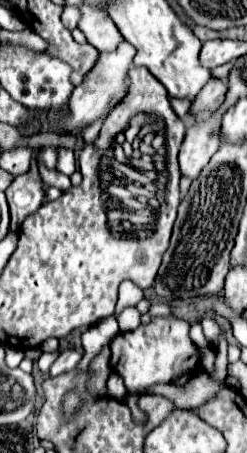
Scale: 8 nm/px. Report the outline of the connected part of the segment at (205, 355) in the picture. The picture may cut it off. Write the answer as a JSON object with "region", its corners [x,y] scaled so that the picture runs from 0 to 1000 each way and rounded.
{"region":[[[794,762],[810,777],[810,792],[826,806],[830,821],[858,821],[866,817],[866,801],[874,790],[874,777],[842,766],[822,768]]]}

